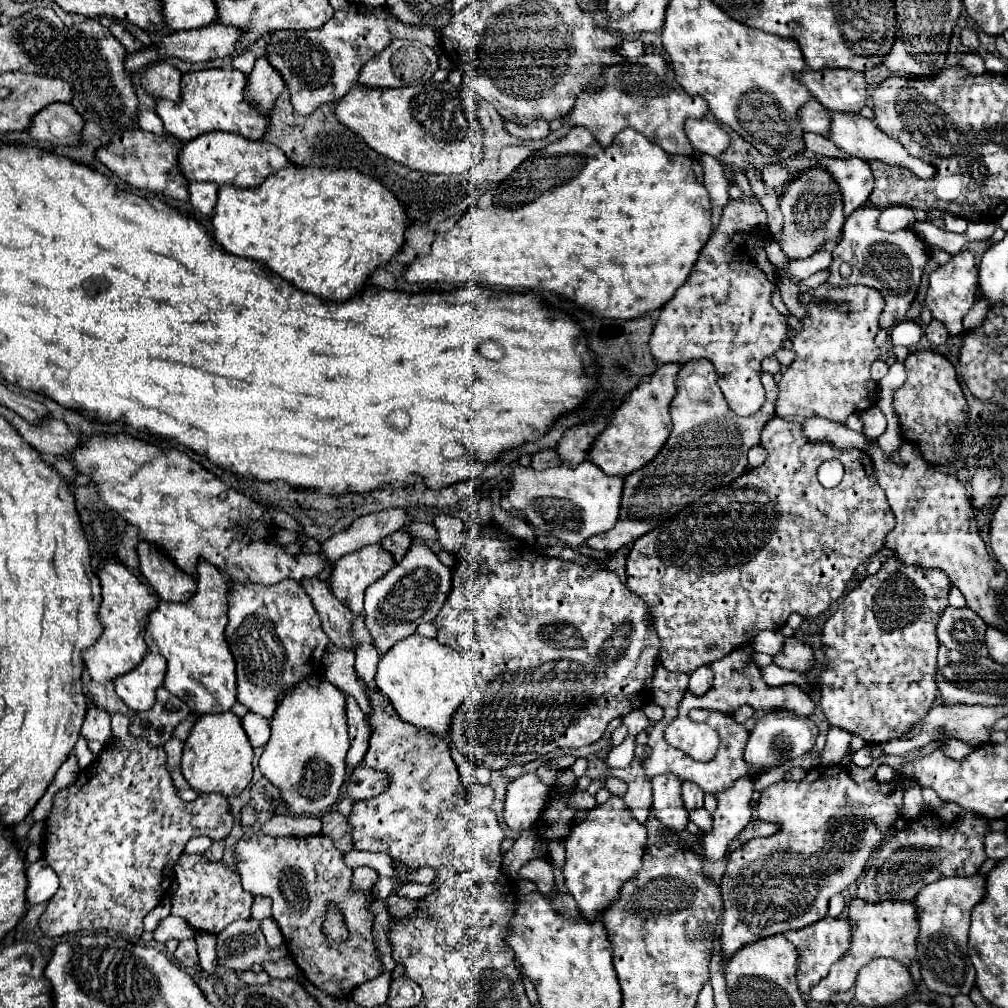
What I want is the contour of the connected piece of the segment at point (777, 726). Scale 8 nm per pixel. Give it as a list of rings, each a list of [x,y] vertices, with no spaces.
[[[771,710],[755,722],[755,728],[751,730],[751,738],[745,748],[745,760],[759,768],[765,768],[765,770],[775,768],[791,758],[797,758],[797,756],[809,752],[815,744],[817,734],[819,734],[819,730],[809,718],[797,716],[795,712],[789,712],[789,710]]]

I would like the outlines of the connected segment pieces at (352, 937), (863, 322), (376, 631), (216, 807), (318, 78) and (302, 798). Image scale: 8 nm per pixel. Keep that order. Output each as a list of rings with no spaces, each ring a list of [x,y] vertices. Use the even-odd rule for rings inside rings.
[[[249,832],[239,838],[235,844],[235,868],[241,874],[243,888],[255,896],[269,896],[273,900],[273,918],[279,924],[287,950],[303,976],[315,984],[319,990],[327,992],[335,998],[345,998],[353,988],[359,984],[373,980],[381,974],[381,966],[377,960],[375,944],[373,944],[373,914],[367,912],[367,906],[371,902],[371,894],[359,894],[351,892],[351,868],[343,862],[343,852],[335,848],[331,838],[325,838],[323,834],[317,836],[305,836],[305,838],[271,838],[263,832]],[[327,902],[335,902],[345,918],[345,924],[349,928],[349,938],[337,946],[333,946],[325,934],[321,932],[323,914],[327,910]]]
[[[819,284],[817,288],[805,288],[799,294],[801,306],[807,310],[805,318],[801,318],[801,330],[793,336],[793,354],[795,360],[787,366],[779,382],[777,396],[777,414],[787,416],[823,416],[835,422],[845,422],[849,414],[859,414],[877,404],[879,388],[871,378],[871,364],[879,360],[881,350],[875,344],[875,334],[879,332],[879,316],[885,308],[885,298],[879,290],[869,286],[831,286]]]
[[[415,544],[407,550],[401,562],[385,572],[365,590],[365,628],[373,638],[373,646],[385,654],[397,640],[411,636],[421,622],[431,622],[447,602],[453,578],[451,570],[425,544]]]
[[[113,714],[113,734],[119,742],[105,746],[103,754],[89,768],[81,770],[79,778],[55,796],[55,804],[47,818],[45,860],[59,876],[59,890],[43,912],[39,926],[47,936],[63,936],[67,932],[113,930],[127,940],[141,938],[143,918],[153,910],[173,884],[173,866],[193,836],[211,836],[223,840],[233,826],[227,798],[223,794],[203,796],[185,802],[177,796],[177,788],[167,770],[163,748],[151,748],[143,740],[129,736],[129,716]]]
[[[351,2],[349,6],[337,10],[329,22],[319,30],[275,30],[271,32],[265,58],[281,74],[283,82],[291,92],[291,104],[299,114],[311,114],[323,104],[335,104],[341,100],[359,78],[359,72],[367,60],[377,56],[391,40],[409,38],[419,40],[427,46],[437,46],[440,32],[431,26],[411,26],[403,24],[389,14],[385,6],[365,6]]]
[[[313,674],[307,680],[301,680],[293,686],[293,690],[283,698],[277,706],[275,716],[271,718],[271,738],[265,746],[265,752],[259,758],[259,770],[271,784],[275,784],[283,792],[283,800],[295,814],[317,816],[329,810],[339,796],[341,786],[347,780],[345,754],[349,750],[349,730],[347,730],[347,714],[345,714],[345,694],[333,686],[325,676]]]

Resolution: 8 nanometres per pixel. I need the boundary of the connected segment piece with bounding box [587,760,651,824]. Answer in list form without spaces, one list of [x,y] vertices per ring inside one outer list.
[[[633,760],[633,764],[629,768],[615,769],[607,767],[605,776],[592,781],[587,791],[595,796],[598,790],[603,787],[608,776],[617,776],[617,778],[627,782],[629,790],[623,796],[623,800],[629,806],[629,814],[639,824],[645,824],[649,814],[651,814],[651,782],[643,776],[643,772],[639,772],[639,764],[635,764],[635,760]]]

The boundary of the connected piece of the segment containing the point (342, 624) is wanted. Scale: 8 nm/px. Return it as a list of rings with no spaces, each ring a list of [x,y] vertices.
[[[303,578],[301,586],[309,594],[317,614],[321,616],[321,628],[329,640],[341,648],[355,648],[355,640],[349,636],[351,628],[351,610],[333,596],[329,586],[321,578]]]

